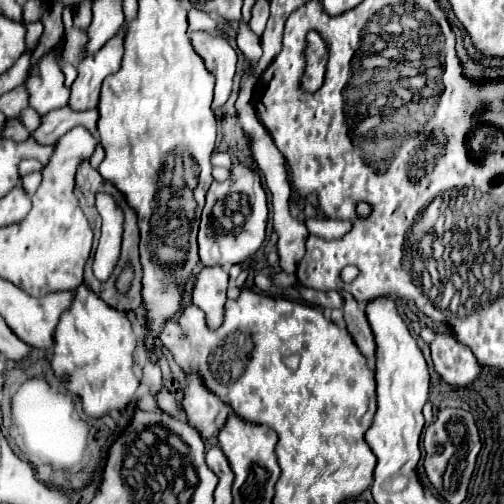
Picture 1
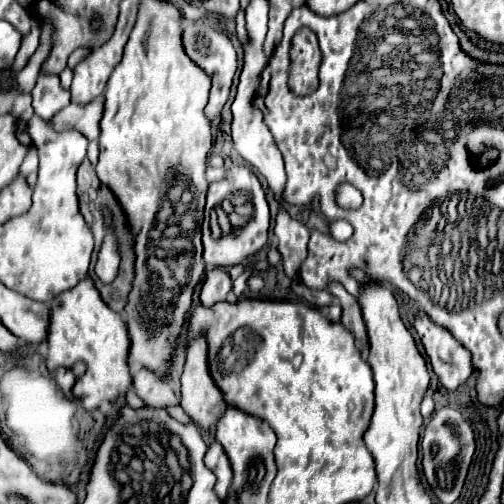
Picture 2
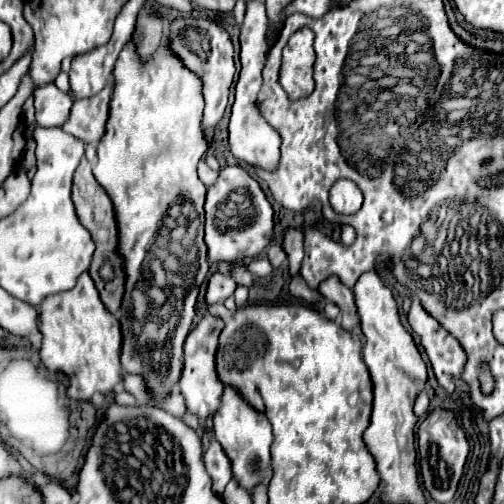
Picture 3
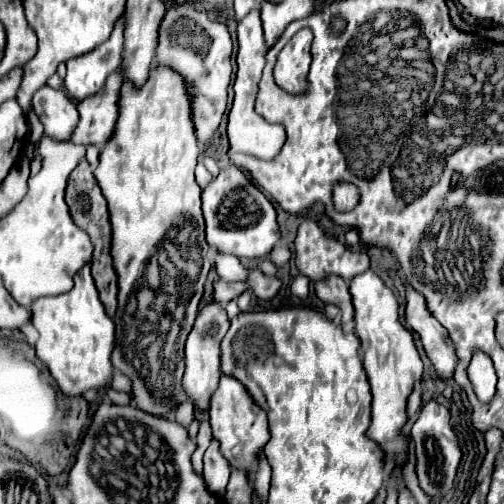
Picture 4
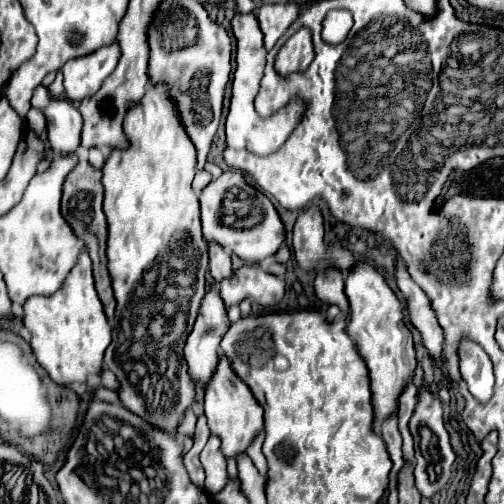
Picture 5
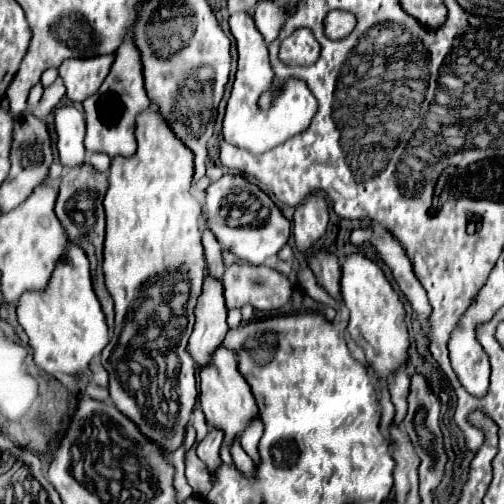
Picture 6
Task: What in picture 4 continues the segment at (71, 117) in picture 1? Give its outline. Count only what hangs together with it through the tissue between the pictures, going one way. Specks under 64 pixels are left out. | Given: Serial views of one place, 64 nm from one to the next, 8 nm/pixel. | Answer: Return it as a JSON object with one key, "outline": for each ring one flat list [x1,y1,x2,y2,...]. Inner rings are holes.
{"outline":[[114,72,108,76,104,88,96,96,88,96,76,104,80,120,72,132,72,142,84,146,94,144,98,148,104,146,114,132,120,84,122,74]]}

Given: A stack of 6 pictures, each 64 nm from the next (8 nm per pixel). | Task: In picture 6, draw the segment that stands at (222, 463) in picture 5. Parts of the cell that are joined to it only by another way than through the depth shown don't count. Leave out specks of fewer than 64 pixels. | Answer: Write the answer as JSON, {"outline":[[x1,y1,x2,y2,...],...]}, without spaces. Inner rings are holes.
{"outline":[[212,428,212,430,208,432,208,436,206,436,206,438,200,442,200,446,198,446,198,458,206,464,206,468,208,468,208,472,210,472,212,478,214,478,214,474,216,474,216,468,222,464,222,460,220,460,222,438,224,438,224,434,218,432,216,428]]}

